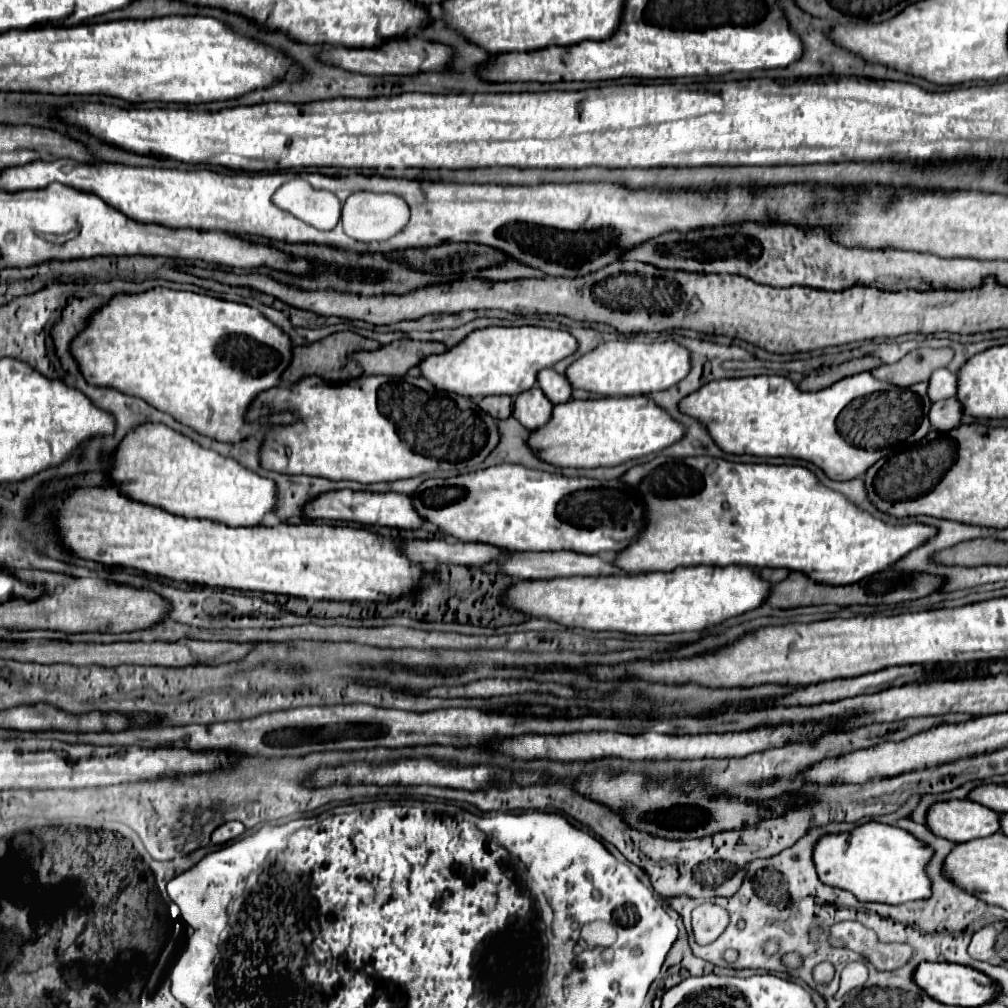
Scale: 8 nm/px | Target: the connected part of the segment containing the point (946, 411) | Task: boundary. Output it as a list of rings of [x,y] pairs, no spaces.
[[[952,397],[946,401],[936,401],[930,409],[930,423],[936,431],[950,431],[960,425],[962,405]]]

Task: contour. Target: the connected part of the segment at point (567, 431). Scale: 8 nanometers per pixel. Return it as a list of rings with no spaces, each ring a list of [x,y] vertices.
[[[646,397],[586,399],[554,405],[554,413],[542,429],[534,429],[526,445],[542,461],[558,467],[614,467],[630,459],[656,453],[682,439],[684,427],[678,425],[664,409]]]

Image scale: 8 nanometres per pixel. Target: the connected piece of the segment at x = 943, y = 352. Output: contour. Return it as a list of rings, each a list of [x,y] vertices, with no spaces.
[[[914,349],[906,353],[900,361],[892,365],[880,365],[878,369],[870,371],[880,381],[890,381],[892,385],[906,387],[920,381],[928,381],[934,369],[946,367],[952,359],[952,349]]]

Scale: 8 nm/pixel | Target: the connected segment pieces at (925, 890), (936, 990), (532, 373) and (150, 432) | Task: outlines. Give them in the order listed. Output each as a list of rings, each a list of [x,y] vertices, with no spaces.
[[[868,821],[846,833],[822,835],[820,841],[816,841],[814,845],[814,867],[818,867],[818,879],[822,883],[830,887],[846,889],[858,901],[876,901],[876,903],[890,903],[890,905],[900,905],[906,901],[930,897],[930,881],[924,873],[924,867],[930,861],[930,857],[932,857],[932,849],[926,847],[922,841],[914,839],[914,835],[894,825],[884,825],[878,821]]]
[[[922,961],[914,971],[914,983],[926,991],[930,997],[944,1005],[958,1005],[958,1007],[978,1007],[982,1003],[988,1003],[996,995],[996,985],[976,969],[956,965],[956,963],[928,963]]]
[[[486,327],[466,335],[456,347],[446,353],[426,357],[418,369],[422,377],[430,379],[446,393],[462,393],[466,397],[508,395],[516,397],[534,387],[536,373],[552,367],[556,361],[572,355],[578,343],[568,331],[544,327]]]
[[[162,423],[138,425],[138,429],[126,433],[106,473],[110,481],[126,497],[134,497],[134,501],[158,505],[158,509],[166,509],[174,515],[214,519],[232,527],[260,525],[262,517],[276,505],[274,481],[244,469],[234,459],[200,447]]]

